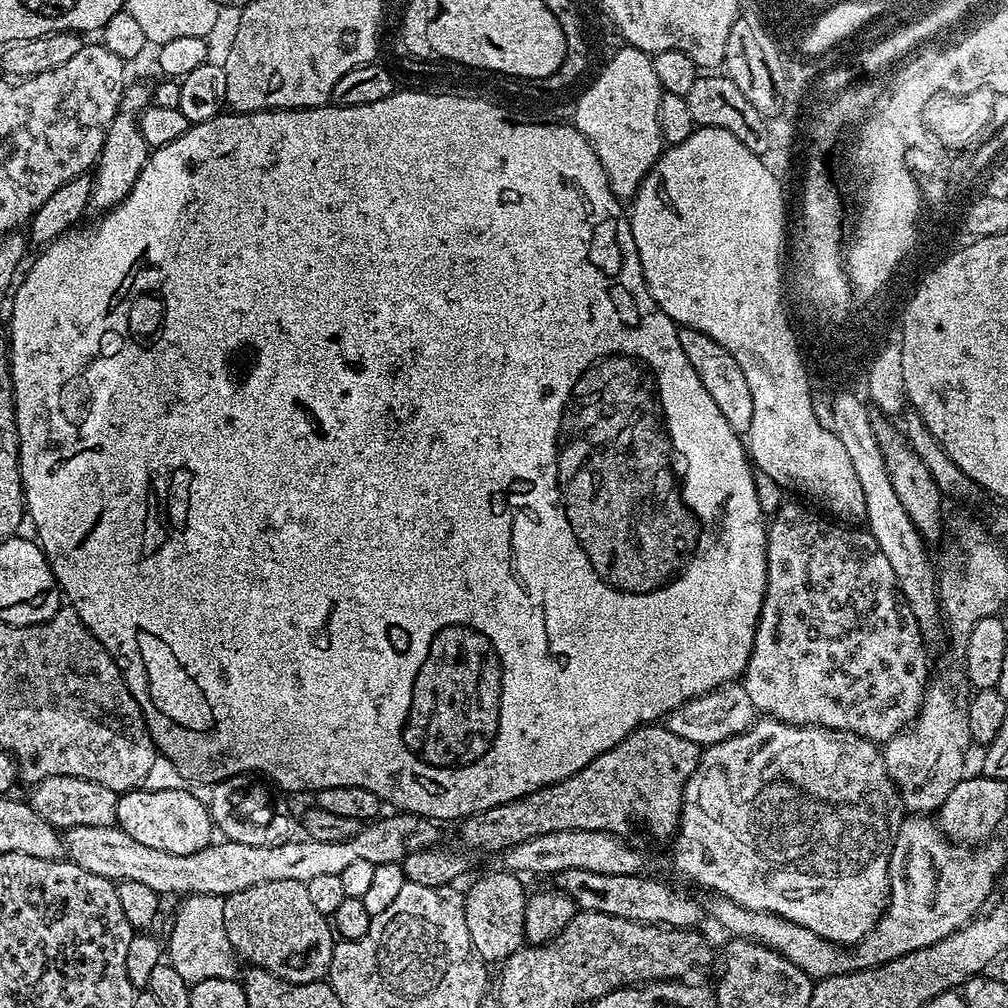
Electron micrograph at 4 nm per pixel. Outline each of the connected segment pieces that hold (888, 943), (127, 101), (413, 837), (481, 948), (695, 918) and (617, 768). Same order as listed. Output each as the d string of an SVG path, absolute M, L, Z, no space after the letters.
M908 814L905 817L895 829L892 857L888 863L888 876L892 880L888 907L872 927L872 933L855 947L831 944L806 930L806 926L798 926L769 912L743 908L725 898L716 898L713 902L713 918L726 931L732 932L728 934L733 937L753 940L755 944L764 944L781 952L794 962L794 966L813 978L843 976L861 968L878 968L954 934L959 928L965 928L979 913L976 911L987 902L996 884L996 875L1004 868L1004 848L988 842L975 851L961 850L941 832L939 823L931 815Z
M129 83L124 90L124 96L120 99L120 105L116 111L116 117L108 126L108 132L104 135L104 145L100 151L100 159L94 168L92 176L92 201L91 207L111 210L120 204L130 194L134 182L138 182L141 170L146 166L150 155L148 143L140 133L140 116L145 108L153 103L152 92L144 84Z
M411 812L381 815L365 823L354 838L346 842L318 842L311 838L287 840L282 846L242 846L233 840L213 842L194 854L166 854L142 846L118 826L74 826L63 833L64 851L71 863L82 866L90 874L98 874L113 882L142 882L161 897L214 895L226 897L262 882L279 880L308 881L321 874L340 874L353 862L399 864L410 852L435 848L441 843L435 823Z
M495 870L480 876L466 888L464 909L466 926L470 926L470 942L485 962L503 962L513 956L525 943L524 905L526 891L519 875L514 872Z
M562 870L555 877L555 887L566 893L582 912L610 914L614 918L637 920L643 924L663 924L669 928L691 928L702 918L699 904L679 896L664 880L651 880L645 874L594 874L594 870Z
M645 726L635 728L629 736L622 738L622 742L615 744L610 750L606 750L601 756L596 756L582 770L578 770L573 776L568 776L565 780L560 780L557 784L548 784L545 788L539 788L536 792L531 792L528 796L523 796L517 800L506 802L502 806L494 806L485 812L477 812L475 816L469 816L459 825L460 836L464 839L464 844L468 848L477 848L480 852L493 852L499 854L505 852L507 848L518 846L538 834L554 834L558 830L594 830L595 832L608 832L611 836L618 836L621 840L635 846L637 849L652 848L655 844L667 845L680 831L680 808L684 805L684 787L686 782L694 774L694 770L700 764L701 745L690 742L678 734L674 734L667 726Z

